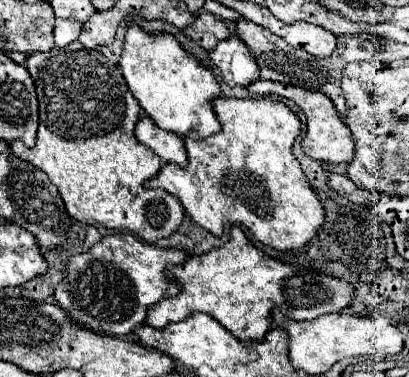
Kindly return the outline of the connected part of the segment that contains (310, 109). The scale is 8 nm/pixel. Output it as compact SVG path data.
M256 80L248 86L248 92L254 96L280 96L286 100L292 100L308 118L308 156L314 160L320 160L324 164L342 164L342 162L350 162L354 158L354 138L350 134L350 128L344 124L344 120L338 116L336 106L328 100L328 96L324 96L322 92L312 92L312 90L304 90L298 86L286 86L280 82L268 82L268 80Z

